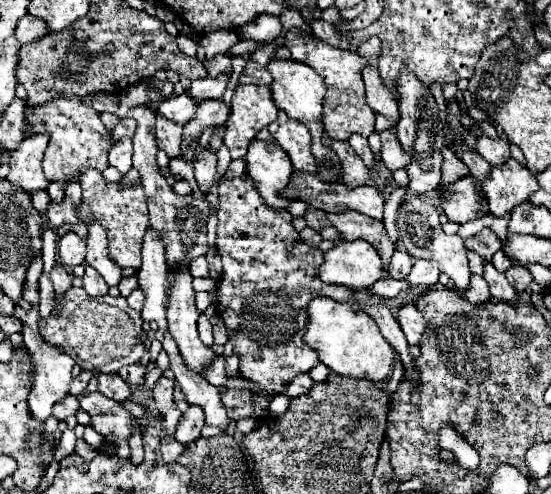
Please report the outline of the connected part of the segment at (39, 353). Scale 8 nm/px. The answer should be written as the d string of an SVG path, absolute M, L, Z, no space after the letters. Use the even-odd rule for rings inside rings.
M36 257L36 261L32 261L32 265L28 267L28 289L24 291L24 297L28 297L28 301L32 301L32 311L30 313L24 313L20 307L16 307L16 317L20 321L24 321L24 343L26 343L26 349L30 353L30 359L32 359L32 365L36 369L36 375L34 375L34 383L32 383L32 391L30 391L30 397L28 397L28 407L30 407L30 415L32 419L36 421L46 421L50 415L52 415L52 407L56 401L64 399L68 395L68 387L70 387L70 381L72 381L72 367L74 367L74 359L70 355L66 355L62 349L56 349L52 345L48 345L40 331L38 331L38 321L40 321L40 313L38 313L38 279L42 275L42 259Z

